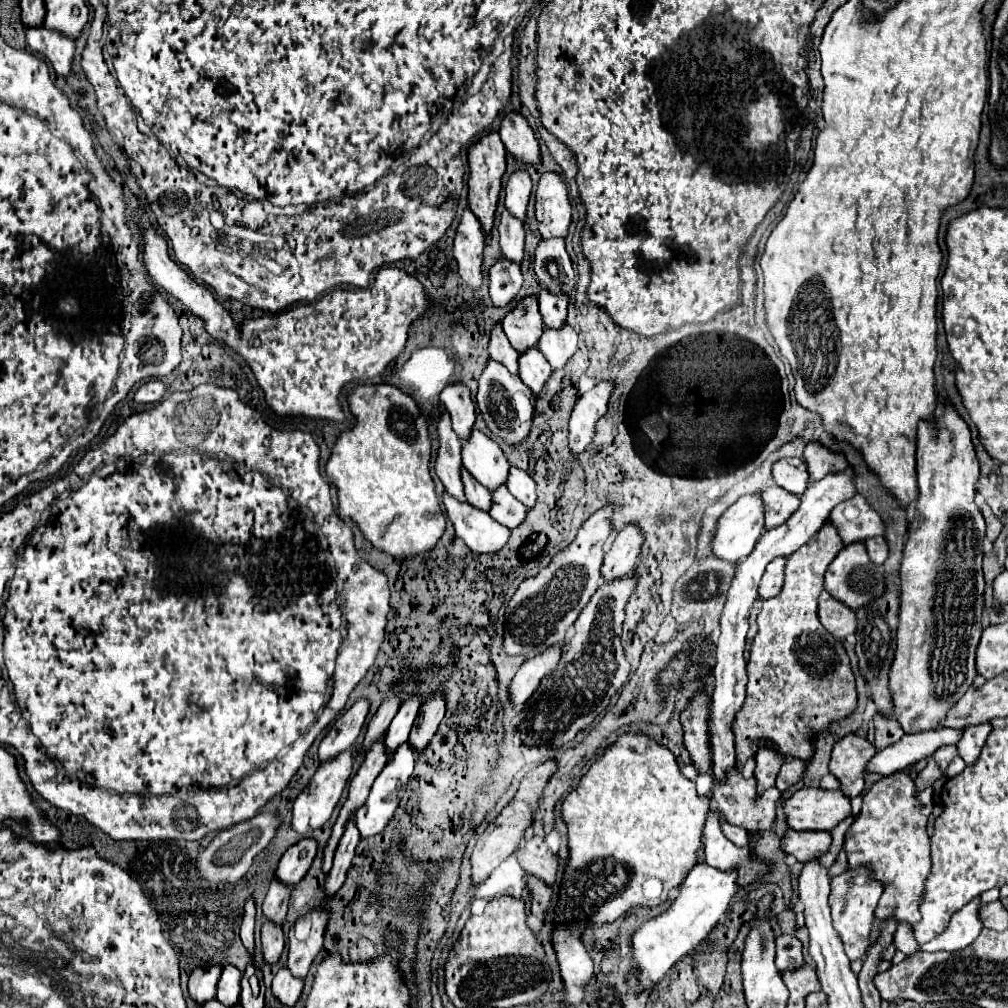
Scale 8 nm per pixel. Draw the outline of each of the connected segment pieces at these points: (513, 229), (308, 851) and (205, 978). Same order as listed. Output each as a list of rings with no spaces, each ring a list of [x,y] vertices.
[[[506,208],[500,214],[500,248],[502,254],[512,258],[512,262],[522,262],[524,260],[524,228],[522,222],[512,216]]]
[[[302,838],[298,844],[294,844],[292,848],[286,850],[286,854],[282,856],[282,860],[278,864],[276,876],[282,882],[296,886],[308,872],[310,864],[316,856],[316,850],[318,850],[318,842],[314,838]]]
[[[218,964],[210,968],[196,968],[190,974],[188,990],[190,990],[190,996],[198,1002],[198,1006],[202,1006],[208,998],[216,996],[216,984],[220,974],[222,974],[222,968]]]

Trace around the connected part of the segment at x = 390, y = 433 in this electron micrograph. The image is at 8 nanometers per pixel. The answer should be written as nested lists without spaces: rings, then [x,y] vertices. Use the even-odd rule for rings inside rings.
[[[358,384],[346,400],[356,422],[336,438],[324,468],[326,480],[332,482],[338,492],[338,514],[348,522],[356,522],[364,538],[388,554],[408,558],[432,550],[444,534],[446,516],[430,478],[430,434],[420,408],[408,394],[392,384]]]

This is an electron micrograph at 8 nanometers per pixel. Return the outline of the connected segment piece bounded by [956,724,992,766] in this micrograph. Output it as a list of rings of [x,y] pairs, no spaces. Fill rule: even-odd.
[[[988,724],[964,728],[964,738],[956,744],[956,748],[958,748],[958,754],[964,758],[964,762],[968,766],[972,766],[976,762],[976,758],[980,756],[980,750],[986,744],[990,730],[992,730],[992,726],[988,726]]]

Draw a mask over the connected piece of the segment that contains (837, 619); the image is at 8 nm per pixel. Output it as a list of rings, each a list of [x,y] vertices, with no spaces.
[[[822,592],[818,598],[818,616],[822,626],[838,640],[854,634],[856,614],[852,608],[836,602],[828,592]]]

